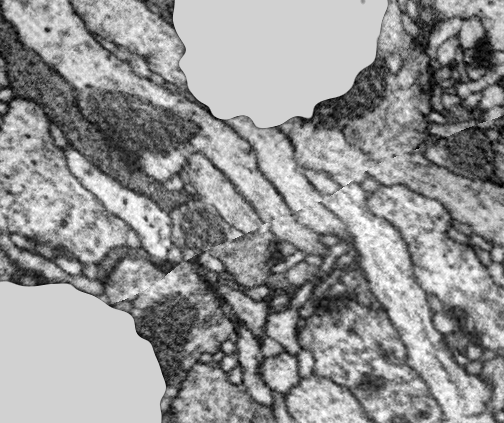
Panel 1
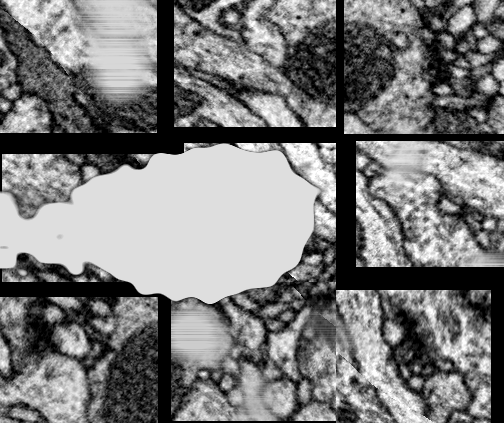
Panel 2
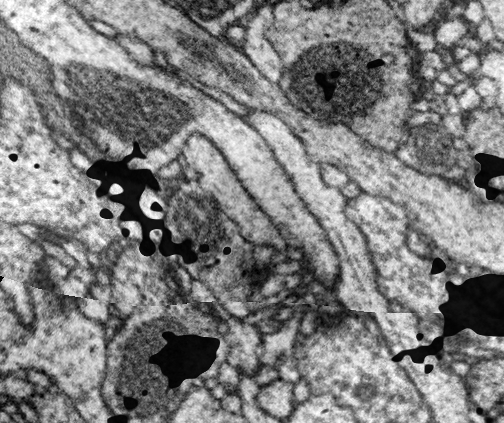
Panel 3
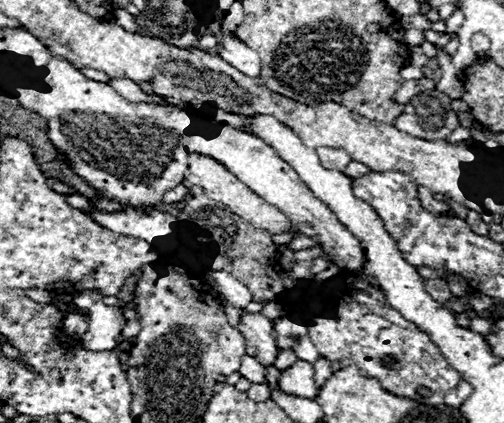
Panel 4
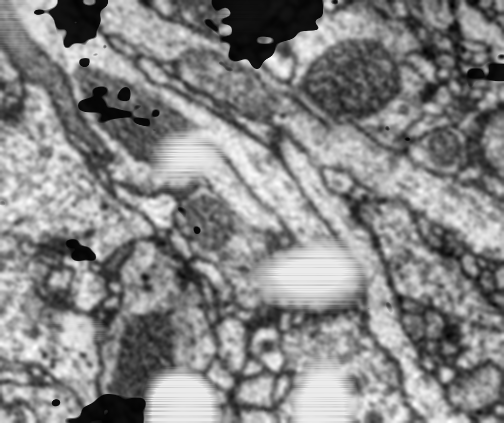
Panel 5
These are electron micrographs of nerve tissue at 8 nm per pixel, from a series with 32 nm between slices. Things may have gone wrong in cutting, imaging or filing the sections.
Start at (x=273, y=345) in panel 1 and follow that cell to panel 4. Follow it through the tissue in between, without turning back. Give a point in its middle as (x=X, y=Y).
(x=286, y=359)

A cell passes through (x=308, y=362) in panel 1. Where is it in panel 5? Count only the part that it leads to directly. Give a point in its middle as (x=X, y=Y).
(x=283, y=386)

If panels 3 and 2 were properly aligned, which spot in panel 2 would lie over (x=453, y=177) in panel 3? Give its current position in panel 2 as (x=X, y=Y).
(x=487, y=149)

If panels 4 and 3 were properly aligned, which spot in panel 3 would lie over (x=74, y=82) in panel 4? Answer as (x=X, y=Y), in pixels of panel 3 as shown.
(x=80, y=33)

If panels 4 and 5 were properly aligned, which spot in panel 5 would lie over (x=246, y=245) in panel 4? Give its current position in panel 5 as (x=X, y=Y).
(x=241, y=245)

